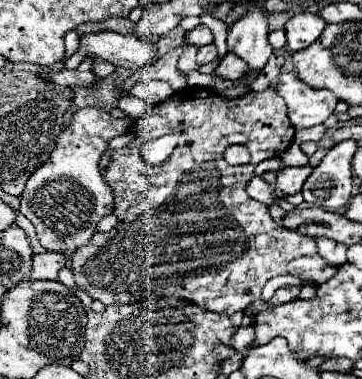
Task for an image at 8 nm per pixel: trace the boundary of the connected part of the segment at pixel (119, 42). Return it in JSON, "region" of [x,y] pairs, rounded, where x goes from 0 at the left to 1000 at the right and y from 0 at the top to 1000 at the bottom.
{"region":[[[271,84],[238,90],[221,106],[221,127],[204,148],[182,158],[182,179],[210,179],[232,153],[271,148],[326,179],[398,179],[431,153],[431,116],[398,111],[359,90],[326,84]]]}

